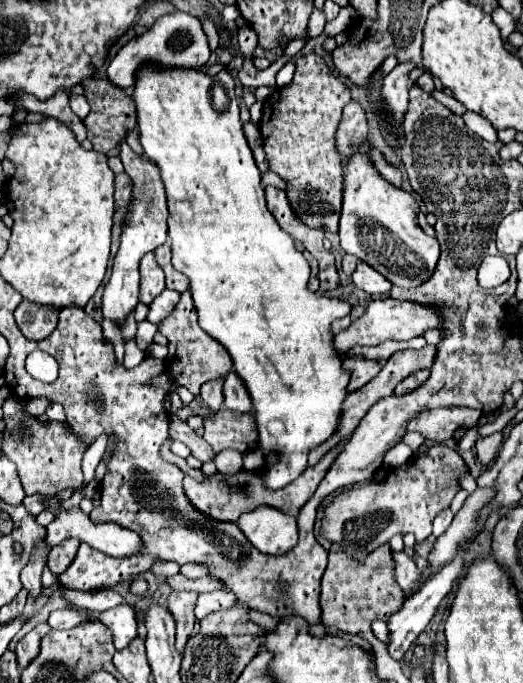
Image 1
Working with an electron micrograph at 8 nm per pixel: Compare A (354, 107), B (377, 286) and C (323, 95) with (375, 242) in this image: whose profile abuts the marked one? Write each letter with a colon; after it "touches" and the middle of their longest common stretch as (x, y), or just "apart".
A: touches (355, 151)
B: touches (377, 271)
C: touches (341, 196)

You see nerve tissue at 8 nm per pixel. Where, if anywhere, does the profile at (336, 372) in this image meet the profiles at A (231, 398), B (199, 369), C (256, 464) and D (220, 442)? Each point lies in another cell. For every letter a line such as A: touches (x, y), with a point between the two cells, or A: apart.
A: touches (245, 388)
B: touches (208, 334)
C: touches (263, 453)
D: touches (256, 427)

